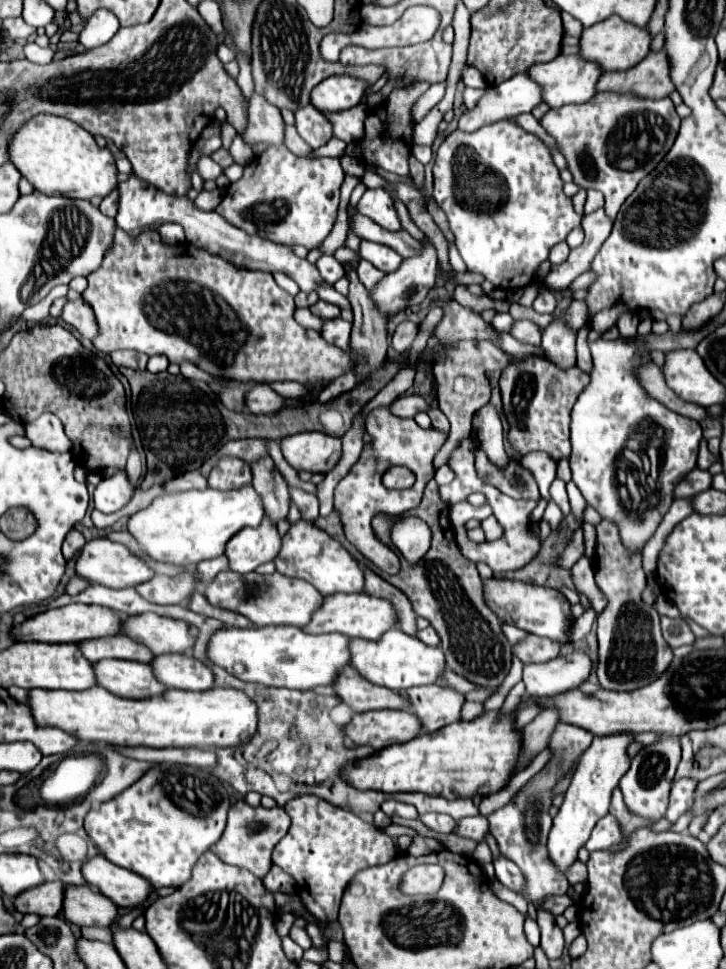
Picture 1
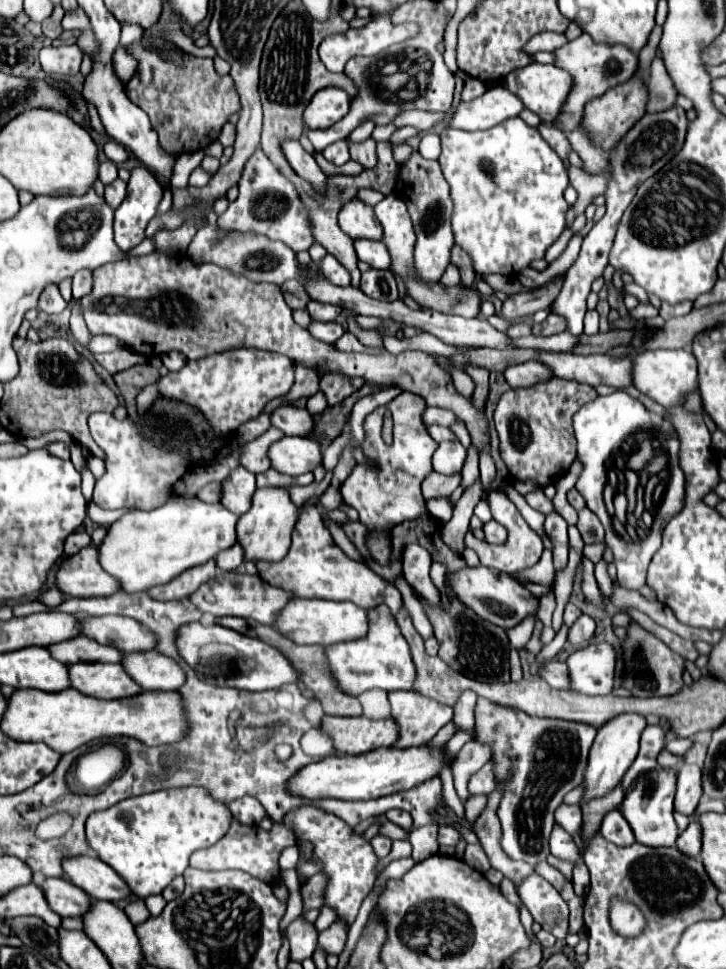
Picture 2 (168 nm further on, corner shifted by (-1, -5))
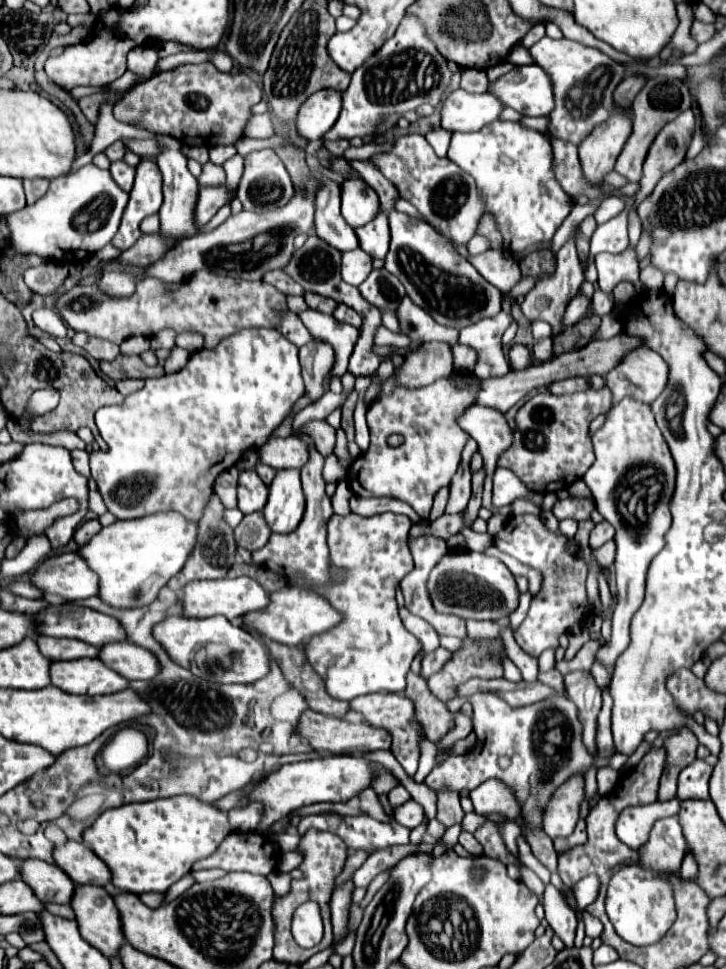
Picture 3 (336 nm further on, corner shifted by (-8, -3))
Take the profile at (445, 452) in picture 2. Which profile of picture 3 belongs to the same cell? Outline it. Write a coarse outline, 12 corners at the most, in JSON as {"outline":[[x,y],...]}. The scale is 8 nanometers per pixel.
{"outline":[[470,462],[450,482],[446,514],[464,512],[470,500]]}

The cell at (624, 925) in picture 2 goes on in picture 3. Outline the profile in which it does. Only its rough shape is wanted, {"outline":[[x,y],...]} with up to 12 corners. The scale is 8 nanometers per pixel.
{"outline":[[678,818],[654,822],[636,866],[608,884],[606,912],[634,946],[676,920],[672,888],[686,838]]}

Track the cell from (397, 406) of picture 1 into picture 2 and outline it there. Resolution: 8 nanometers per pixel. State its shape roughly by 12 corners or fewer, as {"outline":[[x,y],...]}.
{"outline":[[427,408],[425,422],[453,426],[459,422],[451,410]]}

